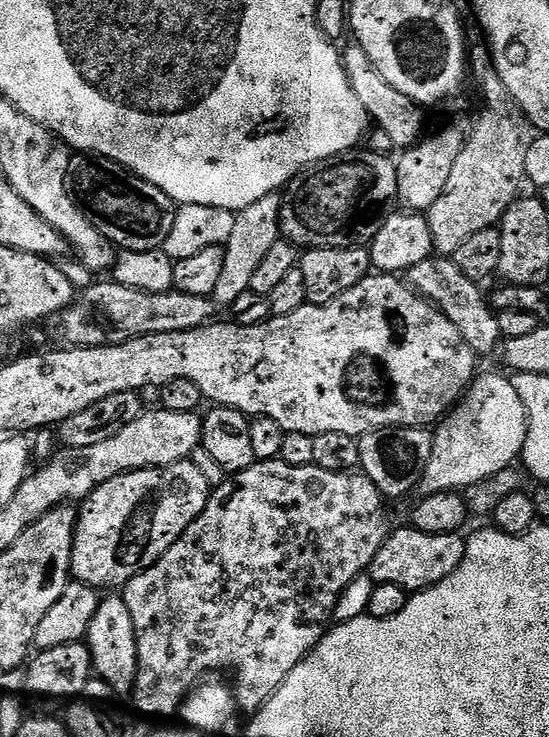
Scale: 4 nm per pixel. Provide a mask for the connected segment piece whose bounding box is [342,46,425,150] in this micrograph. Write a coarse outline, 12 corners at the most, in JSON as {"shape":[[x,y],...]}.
{"shape":[[358,46],[343,49],[350,86],[397,150],[420,140],[425,109],[398,94]]}

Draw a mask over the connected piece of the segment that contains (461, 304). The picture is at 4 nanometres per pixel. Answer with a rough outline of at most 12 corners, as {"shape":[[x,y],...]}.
{"shape":[[437,255],[406,284],[477,357],[502,337],[481,285]]}

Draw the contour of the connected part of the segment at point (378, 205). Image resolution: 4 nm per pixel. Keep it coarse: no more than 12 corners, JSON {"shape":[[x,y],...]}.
{"shape":[[343,152],[288,183],[297,249],[363,248],[393,211],[396,165]]}

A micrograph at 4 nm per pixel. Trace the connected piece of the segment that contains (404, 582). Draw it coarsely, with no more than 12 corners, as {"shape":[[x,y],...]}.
{"shape":[[389,531],[367,575],[405,594],[458,568],[463,535]]}

